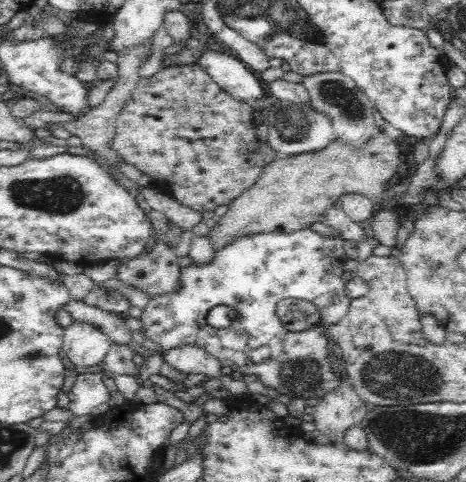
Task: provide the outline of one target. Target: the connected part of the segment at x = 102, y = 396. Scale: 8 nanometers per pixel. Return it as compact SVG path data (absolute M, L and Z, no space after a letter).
M80 373L68 395L69 409L78 416L90 414L100 404L109 404L111 399L109 388L94 373Z

